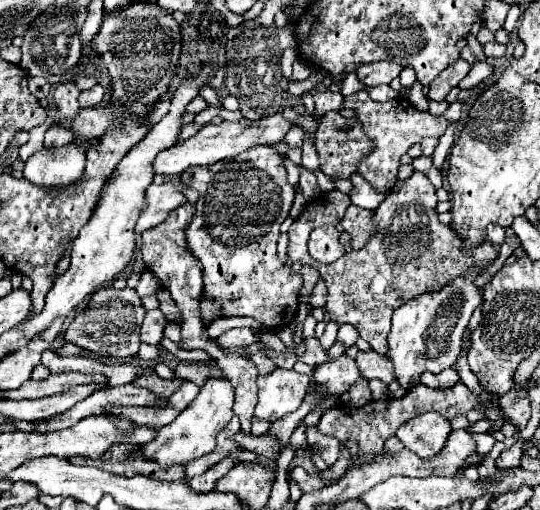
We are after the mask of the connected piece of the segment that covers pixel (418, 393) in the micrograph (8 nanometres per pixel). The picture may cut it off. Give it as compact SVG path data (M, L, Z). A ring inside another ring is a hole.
M457 381L453 387L447 387L447 389L431 389L431 387L425 387L425 385L417 385L417 387L411 387L399 399L387 397L383 401L371 401L371 403L367 403L363 407L347 407L347 405L329 407L329 409L323 411L323 415L321 415L319 423L317 423L317 429L323 435L337 437L341 441L341 447L339 447L337 463L327 467L325 471L319 471L319 477L323 479L325 485L333 485L333 483L337 483L337 479L341 479L341 475L345 475L345 471L349 469L349 459L353 459L349 447L345 445L347 439L355 439L357 441L357 447L359 447L357 459L369 459L369 455L381 455L385 441L391 435L395 435L395 431L397 431L397 427L401 423L405 423L407 419L413 419L413 417L417 417L421 413L427 413L427 411L437 411L447 421L451 421L457 415L467 415L469 411L477 411L483 417L487 417L487 407L481 403L479 393L471 391L463 381Z

